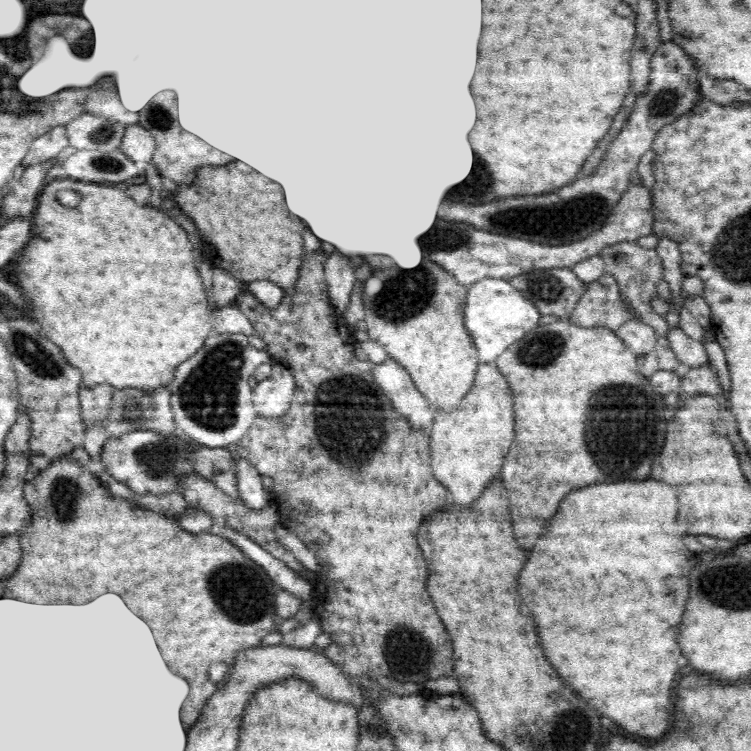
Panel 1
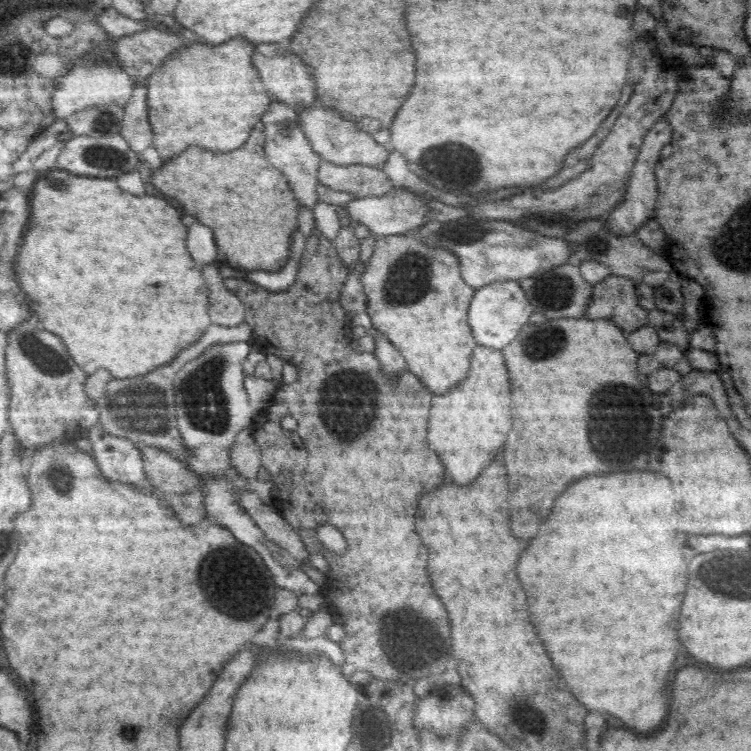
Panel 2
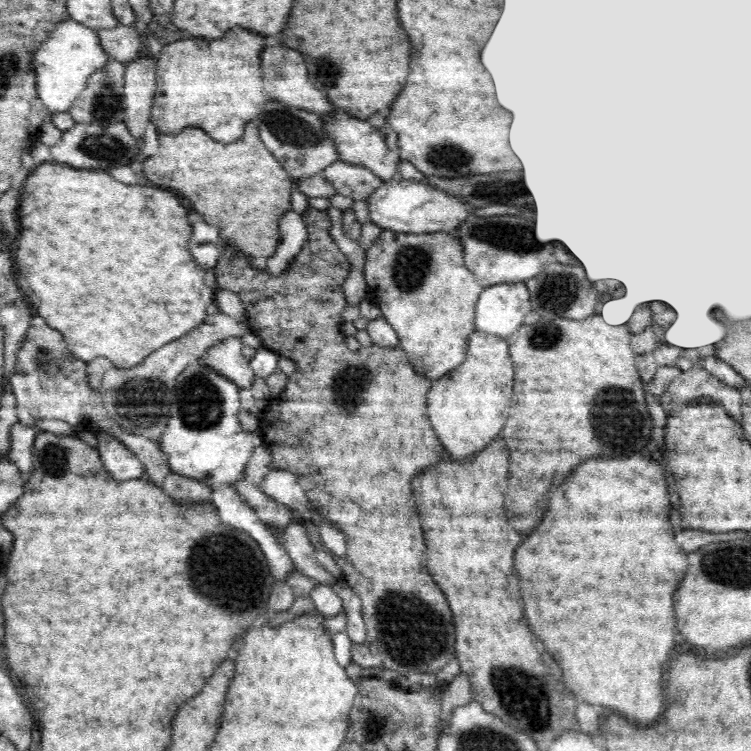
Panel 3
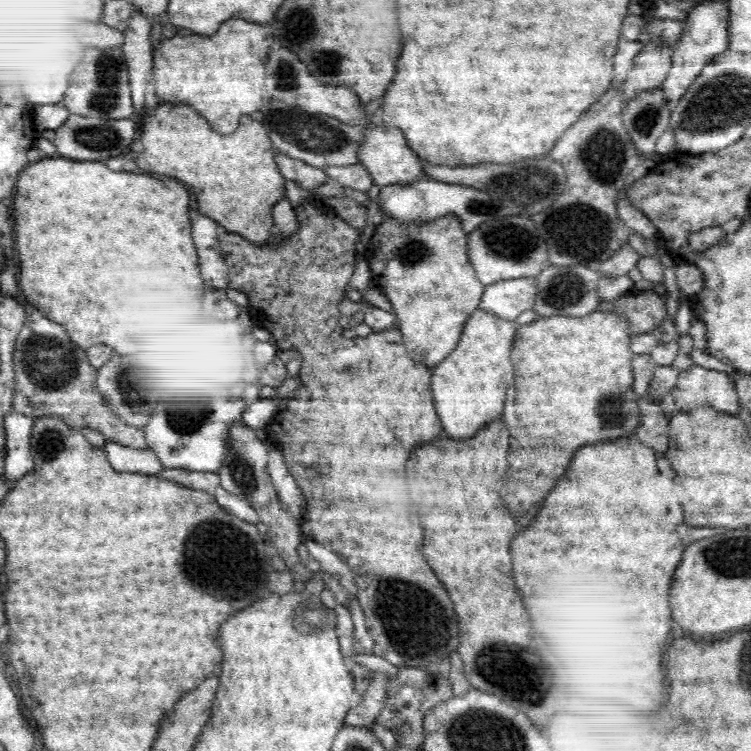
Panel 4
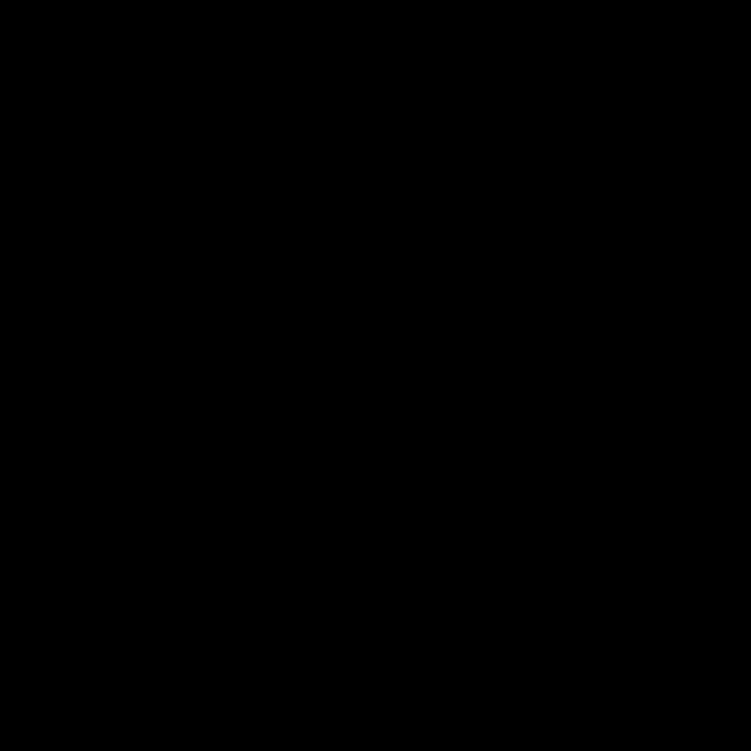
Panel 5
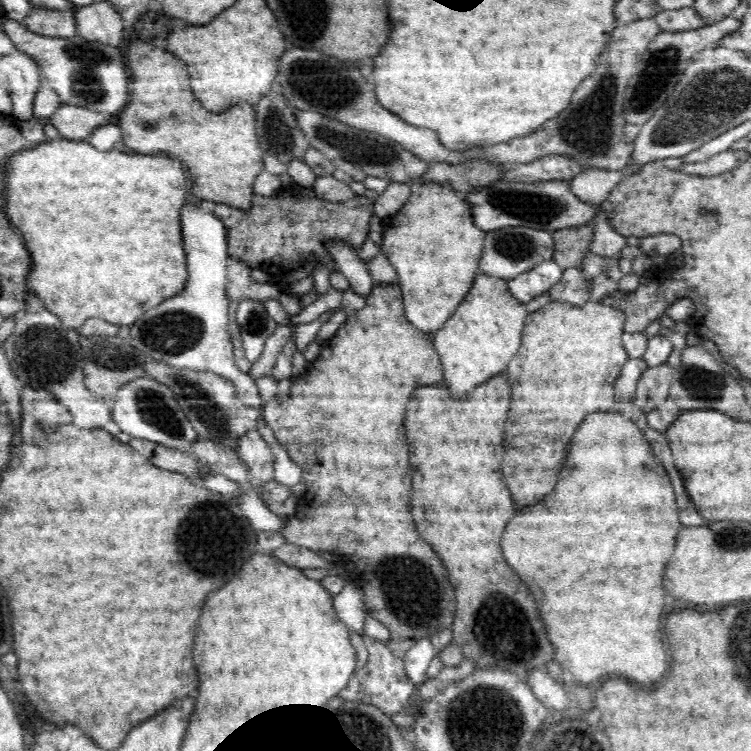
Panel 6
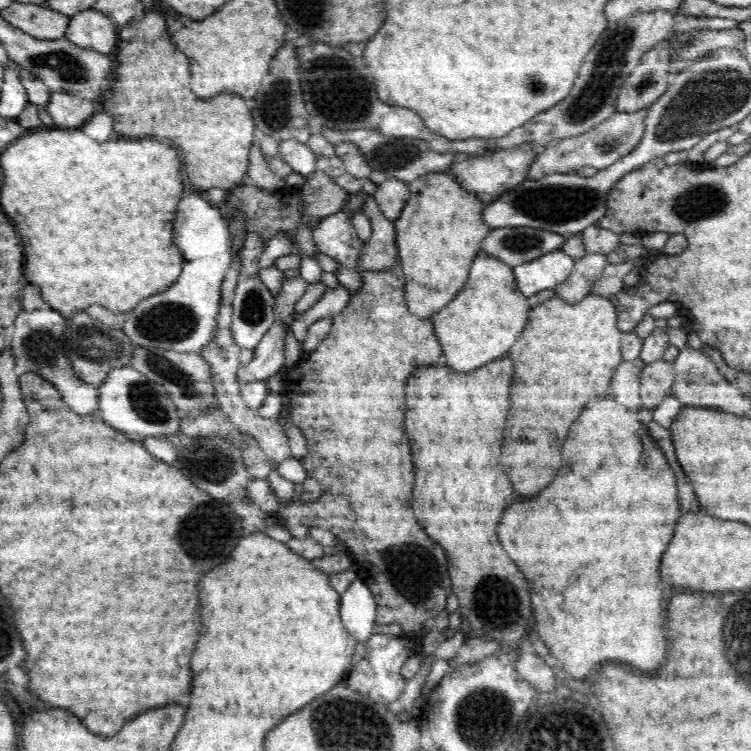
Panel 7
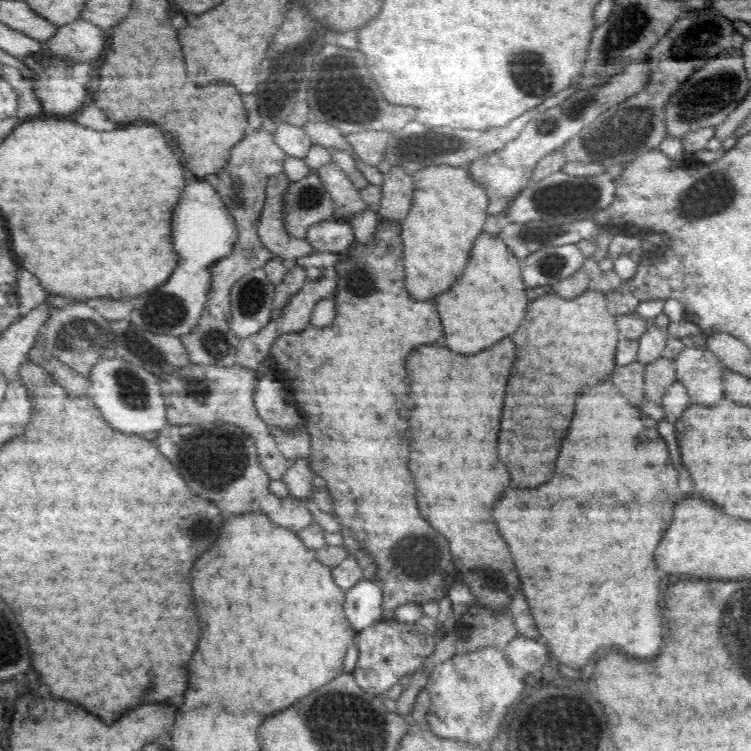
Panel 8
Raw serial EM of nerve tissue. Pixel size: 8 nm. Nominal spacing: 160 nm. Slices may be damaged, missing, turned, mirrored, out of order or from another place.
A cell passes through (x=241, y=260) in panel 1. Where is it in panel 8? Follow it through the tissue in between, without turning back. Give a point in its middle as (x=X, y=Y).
(x=144, y=77)

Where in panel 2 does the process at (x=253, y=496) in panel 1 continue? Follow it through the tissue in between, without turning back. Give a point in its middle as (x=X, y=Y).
(x=245, y=454)

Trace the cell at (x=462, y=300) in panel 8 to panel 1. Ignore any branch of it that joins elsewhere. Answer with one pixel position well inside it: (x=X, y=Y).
(x=469, y=446)

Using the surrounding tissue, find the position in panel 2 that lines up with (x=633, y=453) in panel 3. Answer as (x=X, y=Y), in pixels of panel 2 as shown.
(x=633, y=453)

